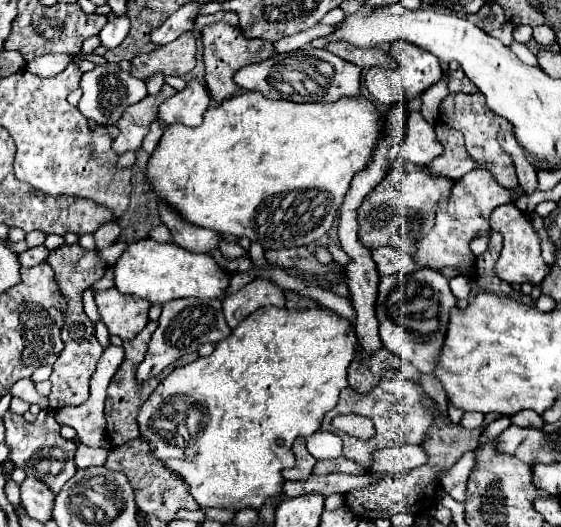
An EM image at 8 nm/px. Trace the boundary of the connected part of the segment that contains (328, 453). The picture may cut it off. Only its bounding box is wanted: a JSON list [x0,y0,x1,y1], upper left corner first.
[306,431,342,459]

